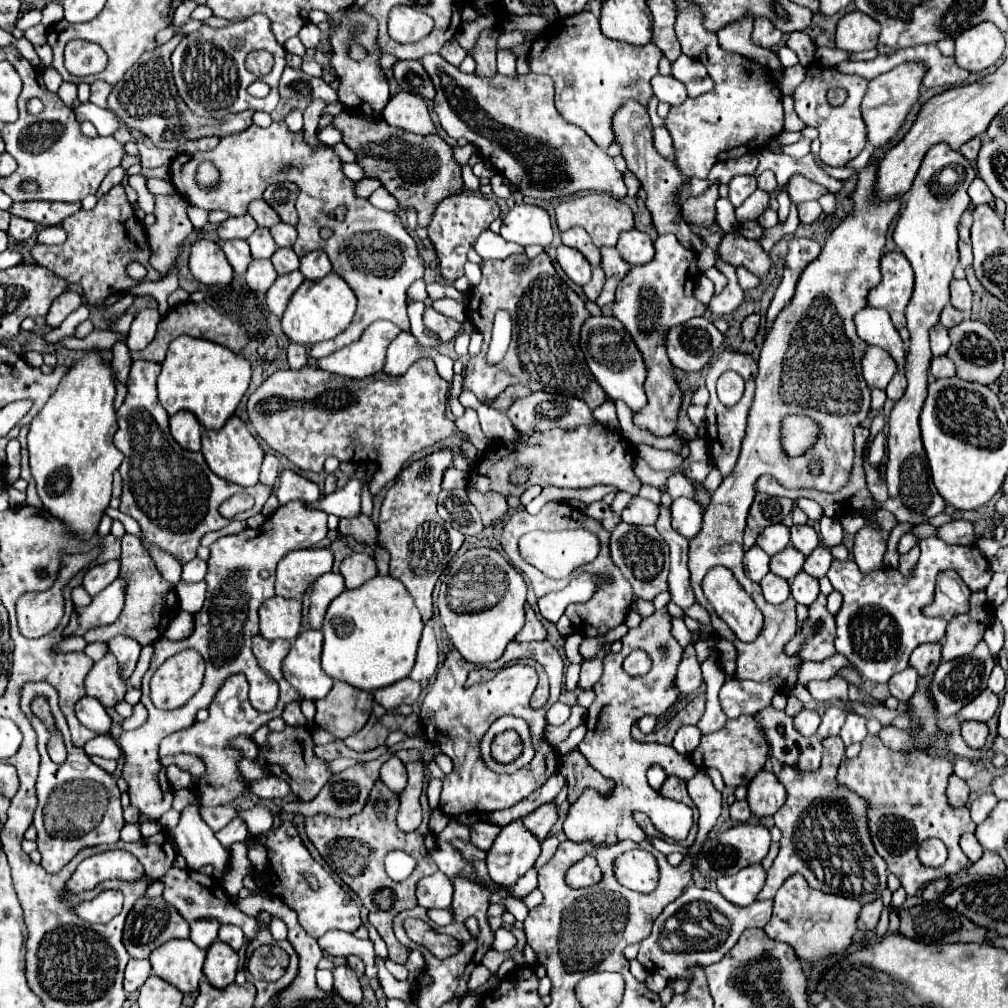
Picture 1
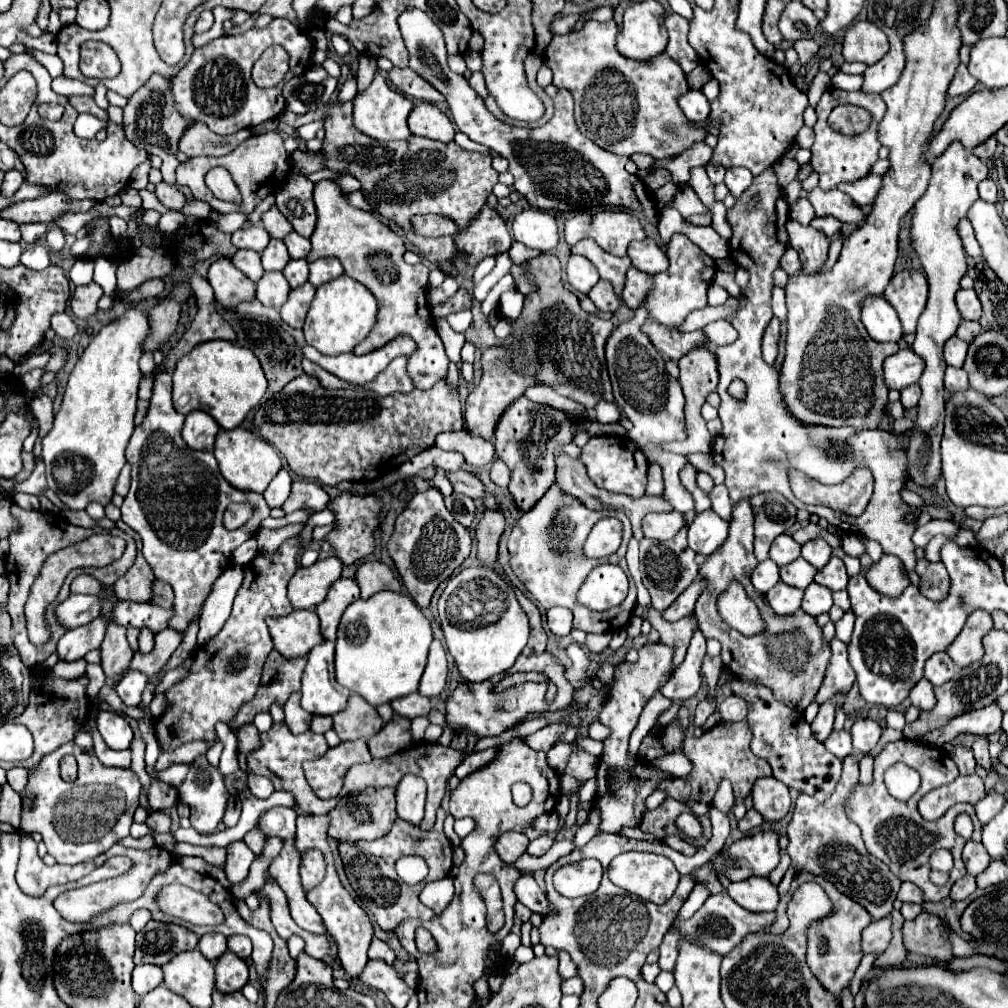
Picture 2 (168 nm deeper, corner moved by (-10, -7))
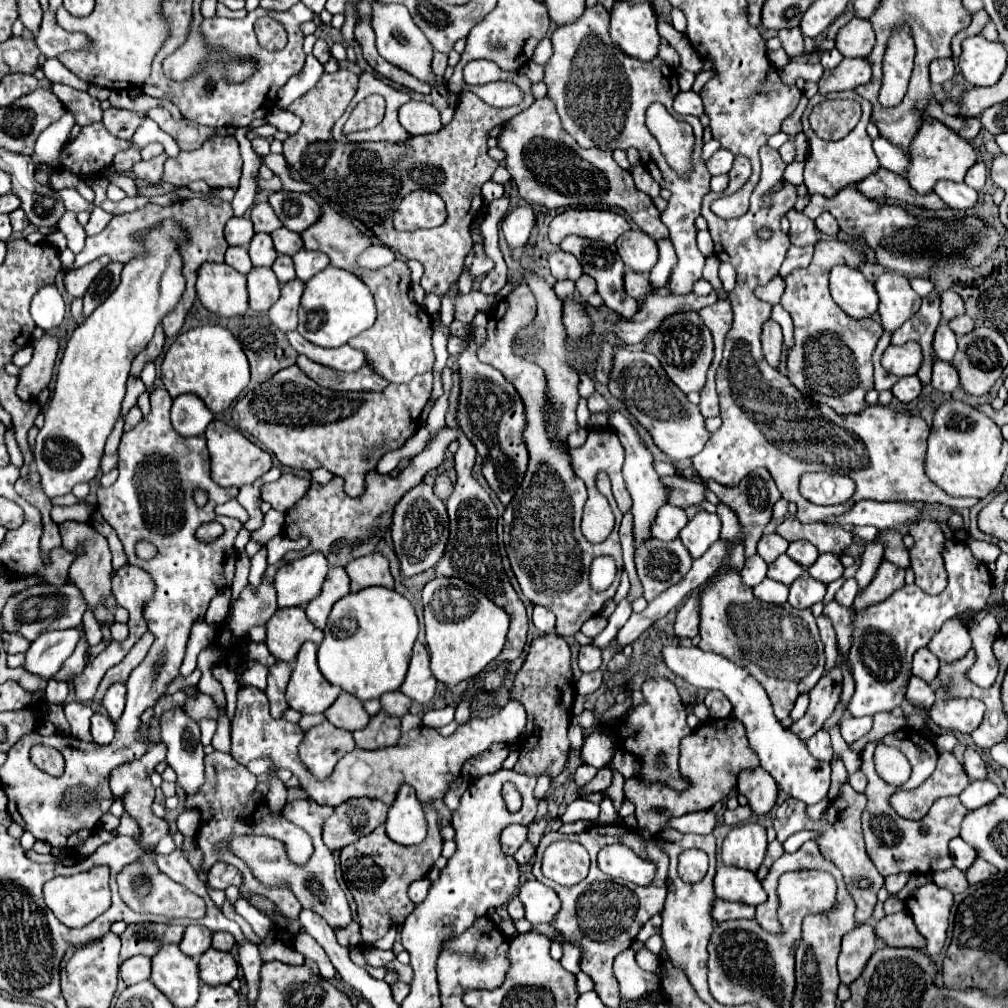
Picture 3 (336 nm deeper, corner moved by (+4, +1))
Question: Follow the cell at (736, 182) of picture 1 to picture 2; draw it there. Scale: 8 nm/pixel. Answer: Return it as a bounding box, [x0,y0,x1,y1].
[725,166,753,198]

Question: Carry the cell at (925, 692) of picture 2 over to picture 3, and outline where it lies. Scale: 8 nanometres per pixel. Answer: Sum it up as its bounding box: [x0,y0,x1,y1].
[905,676,935,710]

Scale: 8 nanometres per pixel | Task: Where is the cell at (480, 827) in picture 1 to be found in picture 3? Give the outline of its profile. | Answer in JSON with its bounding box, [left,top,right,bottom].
[501,824,527,856]

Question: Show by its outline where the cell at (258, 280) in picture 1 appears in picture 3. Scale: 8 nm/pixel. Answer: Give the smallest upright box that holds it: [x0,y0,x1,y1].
[247,268,279,312]

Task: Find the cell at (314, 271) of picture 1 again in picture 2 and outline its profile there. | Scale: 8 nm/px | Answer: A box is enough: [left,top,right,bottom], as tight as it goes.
[309,258,343,288]

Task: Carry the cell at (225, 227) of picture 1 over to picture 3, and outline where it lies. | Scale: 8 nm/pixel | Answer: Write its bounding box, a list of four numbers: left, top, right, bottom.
[225,218,255,246]

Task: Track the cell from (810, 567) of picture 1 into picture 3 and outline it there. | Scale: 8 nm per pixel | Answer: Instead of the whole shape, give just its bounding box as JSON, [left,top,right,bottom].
[807,552,843,584]

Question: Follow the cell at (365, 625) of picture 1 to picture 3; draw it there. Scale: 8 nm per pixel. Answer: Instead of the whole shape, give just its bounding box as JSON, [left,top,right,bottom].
[317,586,419,702]

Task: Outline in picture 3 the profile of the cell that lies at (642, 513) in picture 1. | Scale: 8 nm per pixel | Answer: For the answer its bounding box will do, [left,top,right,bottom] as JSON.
[651,504,687,540]

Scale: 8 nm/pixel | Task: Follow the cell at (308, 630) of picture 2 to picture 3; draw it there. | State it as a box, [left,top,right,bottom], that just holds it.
[265,608,323,662]

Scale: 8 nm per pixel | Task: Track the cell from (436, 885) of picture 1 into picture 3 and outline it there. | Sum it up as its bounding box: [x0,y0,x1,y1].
[409,876,431,904]

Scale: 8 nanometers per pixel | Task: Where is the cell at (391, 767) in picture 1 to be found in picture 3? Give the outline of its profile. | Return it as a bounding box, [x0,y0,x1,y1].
[387,784,427,844]

